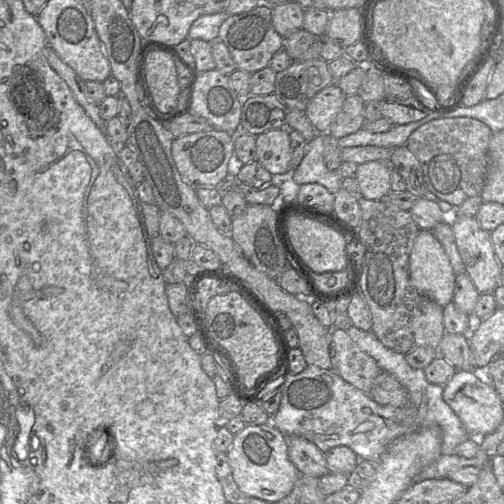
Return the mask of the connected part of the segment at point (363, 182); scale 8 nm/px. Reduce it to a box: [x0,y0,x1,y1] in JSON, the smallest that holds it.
[355,160,391,200]

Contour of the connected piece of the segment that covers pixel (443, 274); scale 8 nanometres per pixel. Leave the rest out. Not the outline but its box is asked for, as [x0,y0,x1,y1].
[408,230,456,307]

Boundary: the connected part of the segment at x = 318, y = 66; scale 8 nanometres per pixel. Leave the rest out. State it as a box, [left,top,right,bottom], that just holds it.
[273,58,334,111]

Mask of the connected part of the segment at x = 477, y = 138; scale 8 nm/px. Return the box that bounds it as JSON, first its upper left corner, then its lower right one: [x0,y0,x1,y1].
[405,118,492,208]

